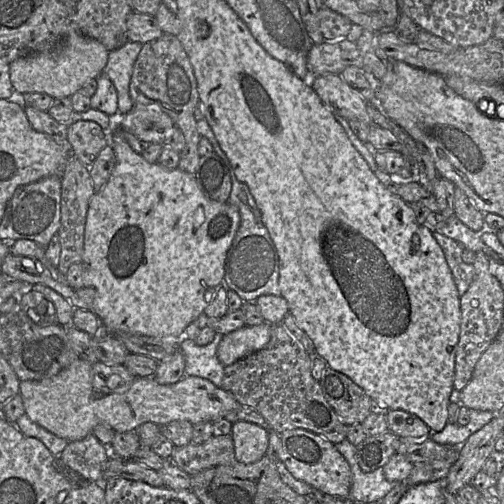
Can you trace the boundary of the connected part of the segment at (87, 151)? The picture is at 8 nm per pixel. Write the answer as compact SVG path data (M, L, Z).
M77 121L68 126L67 139L72 146L72 154L83 165L90 167L100 151L108 144L108 133L94 121Z

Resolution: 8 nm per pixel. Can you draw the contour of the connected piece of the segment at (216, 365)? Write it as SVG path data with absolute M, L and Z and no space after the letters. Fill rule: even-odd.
M215 334L211 343L199 346L190 339L180 339L179 349L185 358L185 376L197 376L222 388L225 366L217 357L217 348L223 334Z

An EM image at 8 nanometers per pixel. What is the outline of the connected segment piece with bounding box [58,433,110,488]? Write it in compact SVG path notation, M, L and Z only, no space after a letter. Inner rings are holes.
M93 433L81 440L70 441L58 456L63 465L103 488L107 481L104 477L104 464L109 457L110 450Z

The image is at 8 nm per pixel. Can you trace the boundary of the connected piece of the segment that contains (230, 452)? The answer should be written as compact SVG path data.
M232 434L212 436L201 445L190 443L184 447L174 446L170 460L190 476L211 467L233 465L238 462Z

